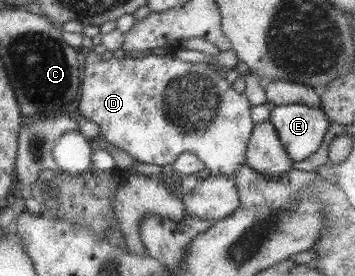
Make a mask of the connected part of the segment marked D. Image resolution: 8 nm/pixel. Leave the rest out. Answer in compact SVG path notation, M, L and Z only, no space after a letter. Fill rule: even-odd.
M98 51L81 54L79 94L75 106L83 118L99 127L99 136L107 144L125 151L137 163L157 166L173 165L181 152L191 152L203 162L211 175L234 179L235 170L245 164L247 141L252 131L251 106L244 92L237 92L221 77L218 69L208 62L183 62L170 55L126 55L102 60Z

